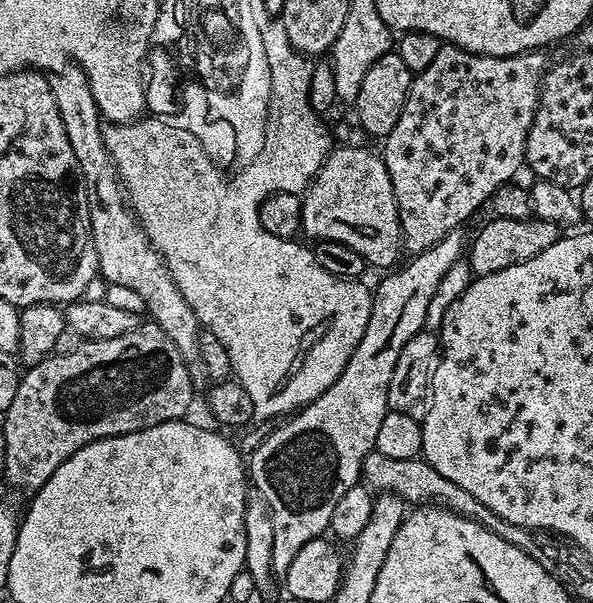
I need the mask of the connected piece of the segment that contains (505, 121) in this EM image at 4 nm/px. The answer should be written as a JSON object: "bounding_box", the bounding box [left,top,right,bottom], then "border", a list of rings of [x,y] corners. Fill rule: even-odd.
{"bounding_box":[383,45,547,256],"border":[[[443,45],[435,56],[435,61],[427,65],[427,69],[416,72],[413,84],[407,93],[407,101],[403,105],[403,113],[399,113],[399,121],[395,121],[395,129],[384,136],[385,151],[383,158],[385,168],[393,186],[393,196],[397,202],[399,225],[401,226],[401,247],[409,250],[410,256],[423,253],[431,245],[435,245],[444,235],[458,230],[481,206],[483,208],[490,202],[492,196],[503,185],[508,184],[517,170],[522,170],[525,161],[525,141],[531,127],[533,114],[537,108],[537,98],[541,92],[541,78],[545,76],[547,62],[545,63],[544,50],[524,51],[522,55],[508,55],[507,57],[491,57],[490,55],[476,55],[458,47]]]}

